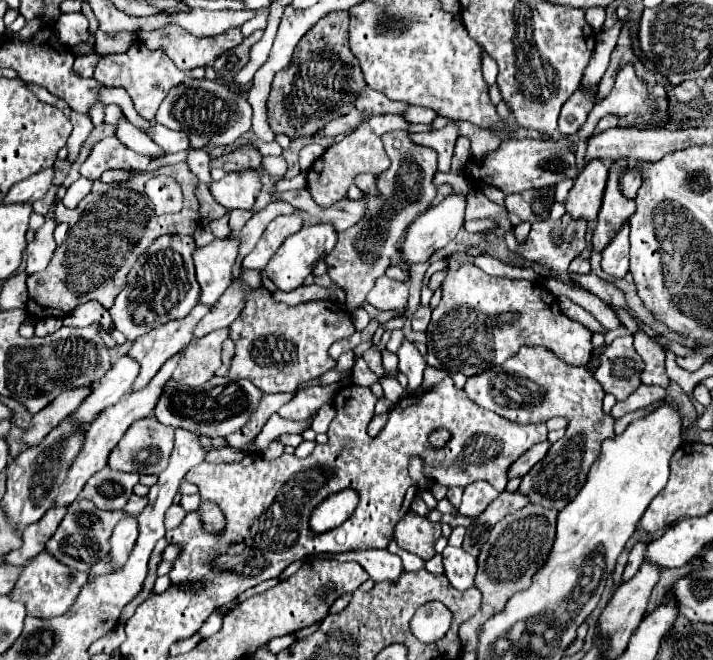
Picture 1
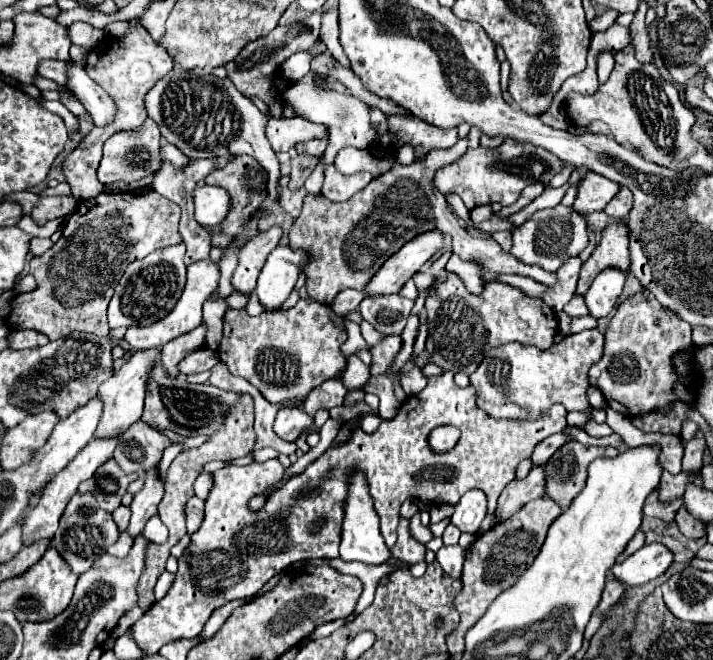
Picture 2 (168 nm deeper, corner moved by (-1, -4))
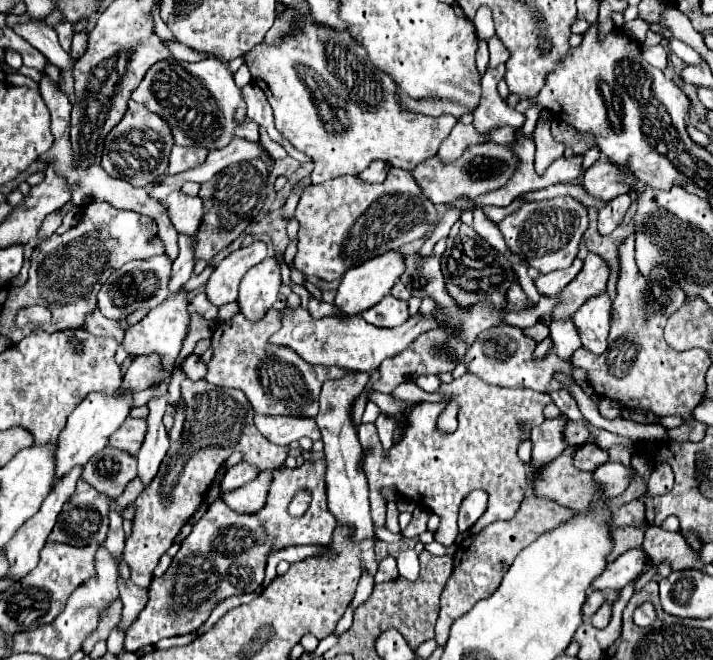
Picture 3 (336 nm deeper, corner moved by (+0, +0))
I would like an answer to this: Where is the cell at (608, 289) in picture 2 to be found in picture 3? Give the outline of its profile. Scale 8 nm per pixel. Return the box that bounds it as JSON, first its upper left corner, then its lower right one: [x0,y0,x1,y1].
[573,291,613,353]

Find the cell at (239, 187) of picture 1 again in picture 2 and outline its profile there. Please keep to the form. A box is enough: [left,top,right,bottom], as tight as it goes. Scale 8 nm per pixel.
[192,185,230,227]

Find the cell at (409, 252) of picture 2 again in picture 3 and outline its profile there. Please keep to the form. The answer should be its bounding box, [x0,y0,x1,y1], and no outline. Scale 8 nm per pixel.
[335,251,405,315]

